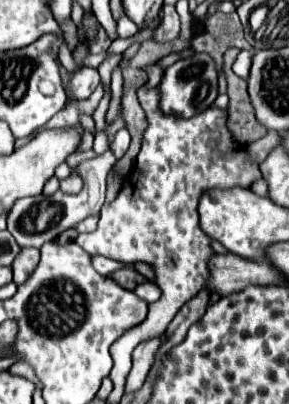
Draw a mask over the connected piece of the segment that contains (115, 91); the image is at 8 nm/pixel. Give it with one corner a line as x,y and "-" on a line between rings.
120,63
116,65
116,69
112,71
112,101
110,101
110,109
108,109
108,115
106,115
106,125
110,125
116,117
116,111
118,111
118,105
120,105
120,95
122,95
122,69
120,69

